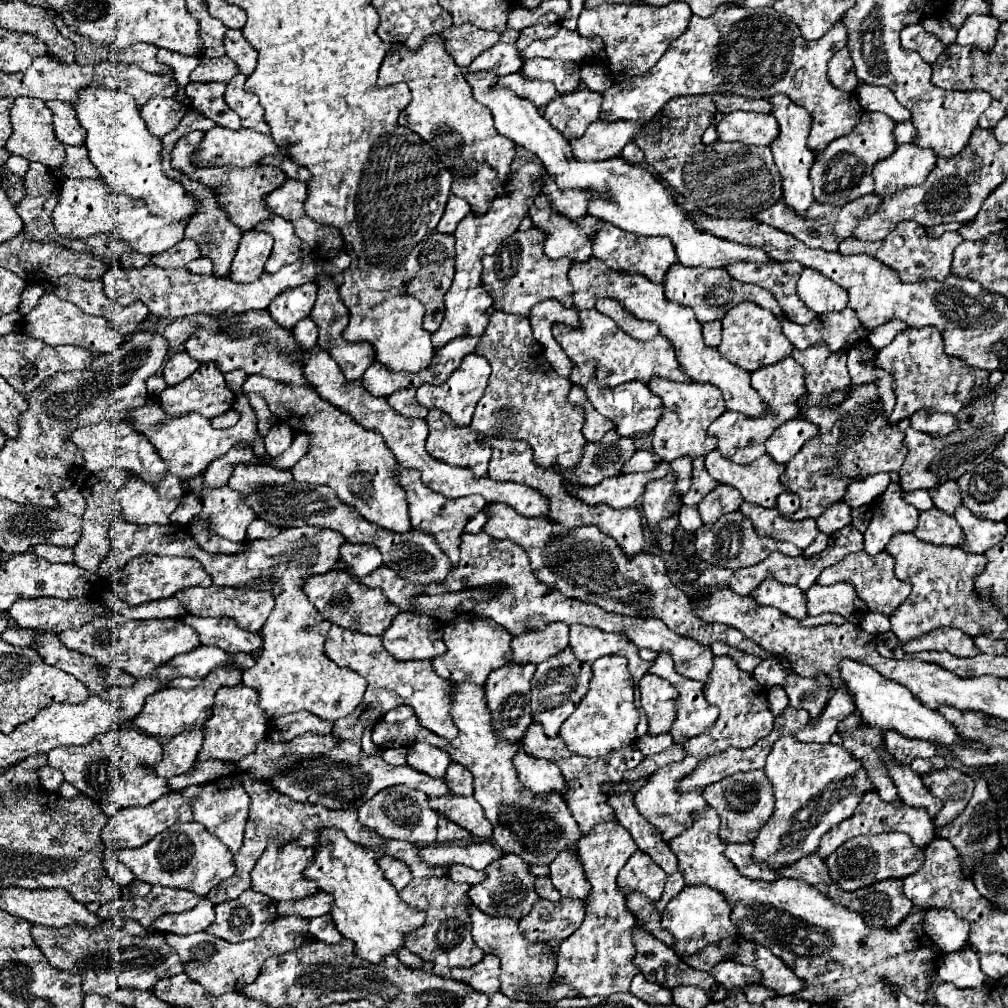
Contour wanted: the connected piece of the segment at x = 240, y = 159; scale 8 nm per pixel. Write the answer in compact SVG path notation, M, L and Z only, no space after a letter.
M212 128L206 132L200 148L194 152L192 162L198 166L208 164L232 164L232 166L254 166L264 156L288 154L288 146L278 146L270 134L238 128Z

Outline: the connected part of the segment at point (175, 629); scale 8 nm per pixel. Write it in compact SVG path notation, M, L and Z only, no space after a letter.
M120 614L98 616L78 630L60 632L58 638L68 650L76 650L84 656L90 656L100 666L118 666L132 676L148 676L176 654L190 652L196 648L196 644L200 646L198 634L190 626L186 626L180 618L128 620Z

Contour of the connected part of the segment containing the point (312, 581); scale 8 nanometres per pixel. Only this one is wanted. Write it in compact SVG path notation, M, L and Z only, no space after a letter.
M330 570L326 574L306 578L304 592L306 592L308 600L318 608L318 612L324 616L324 620L328 620L332 624L338 624L342 628L360 630L360 632L372 634L372 636L380 636L392 624L396 614L400 612L394 604L390 604L386 600L386 596L380 590L364 588L364 584L354 580L344 570L340 570L340 572Z

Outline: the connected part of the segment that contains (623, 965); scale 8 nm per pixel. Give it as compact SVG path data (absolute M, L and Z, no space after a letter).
M616 822L600 824L590 834L582 834L578 840L578 856L592 888L586 900L586 918L582 926L560 944L554 982L572 986L580 998L628 992L630 982L638 972L632 966L636 948L630 932L636 920L626 906L626 898L616 890L616 876L636 850L638 848L630 832Z

